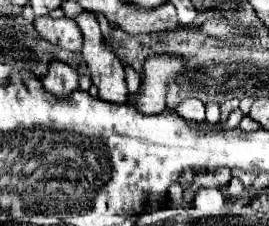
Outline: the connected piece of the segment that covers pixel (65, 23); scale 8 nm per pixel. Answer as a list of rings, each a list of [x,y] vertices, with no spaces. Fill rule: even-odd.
[[[36,17],[34,19],[34,29],[38,31],[38,35],[46,41],[50,41],[52,45],[58,45],[62,49],[68,51],[80,51],[84,37],[82,31],[78,27],[78,23],[74,19],[52,19],[52,17]]]

